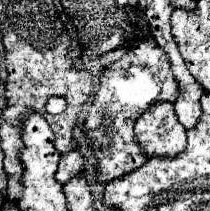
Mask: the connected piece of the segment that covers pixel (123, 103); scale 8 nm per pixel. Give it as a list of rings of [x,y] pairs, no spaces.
[[[153,38],[131,44],[117,62],[109,64],[101,72],[101,88],[97,90],[95,100],[89,104],[85,120],[85,134],[93,138],[95,144],[99,182],[111,182],[123,174],[129,174],[147,160],[147,156],[141,152],[135,140],[133,122],[153,102],[175,102],[175,96],[177,84],[171,66],[167,64],[165,52],[155,44]]]

